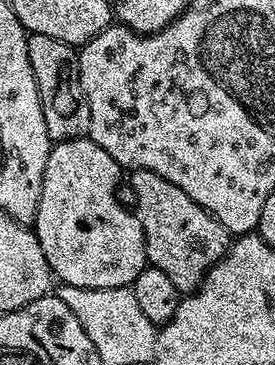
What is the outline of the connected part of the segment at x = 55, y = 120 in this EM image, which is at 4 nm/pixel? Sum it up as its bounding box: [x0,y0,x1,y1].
[27,34,91,142]

